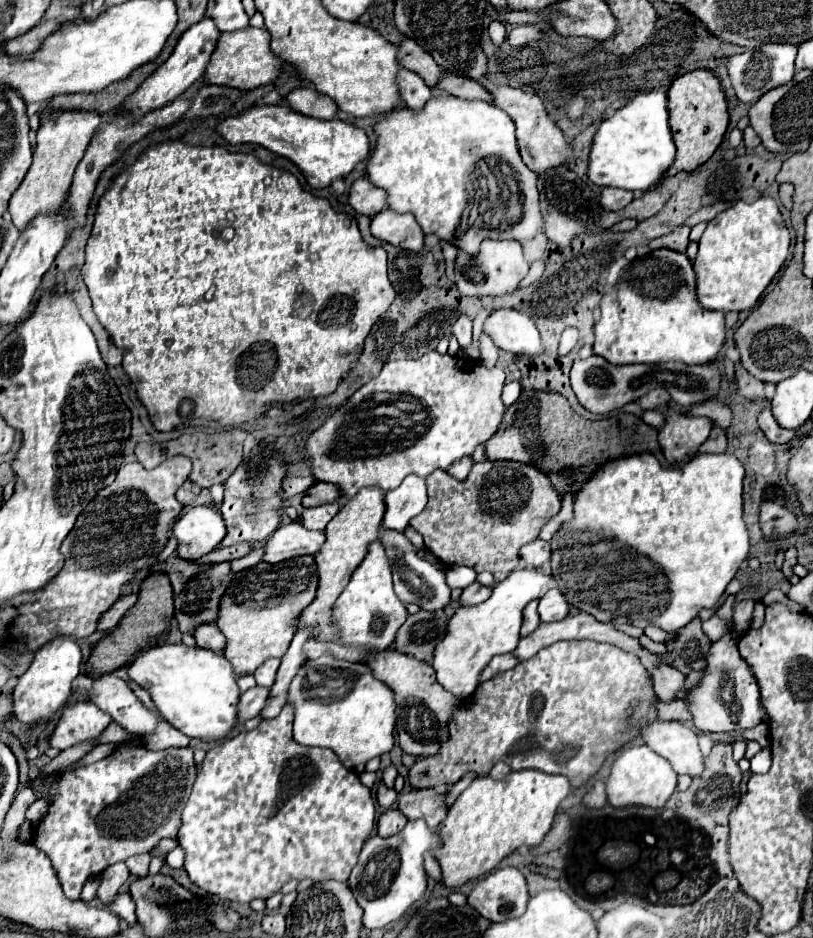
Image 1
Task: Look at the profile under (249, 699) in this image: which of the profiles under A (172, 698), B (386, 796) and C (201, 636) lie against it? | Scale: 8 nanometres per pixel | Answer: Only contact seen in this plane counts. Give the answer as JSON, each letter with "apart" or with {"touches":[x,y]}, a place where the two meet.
{"A":{"touches":[236,710]},"B":"apart","C":"apart"}

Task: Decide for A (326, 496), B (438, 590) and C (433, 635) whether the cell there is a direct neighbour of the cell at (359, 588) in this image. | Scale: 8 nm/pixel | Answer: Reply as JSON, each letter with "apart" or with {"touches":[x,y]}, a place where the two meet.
{"A":"apart","B":{"touches":[391,572]},"C":{"touches":[400,627]}}

